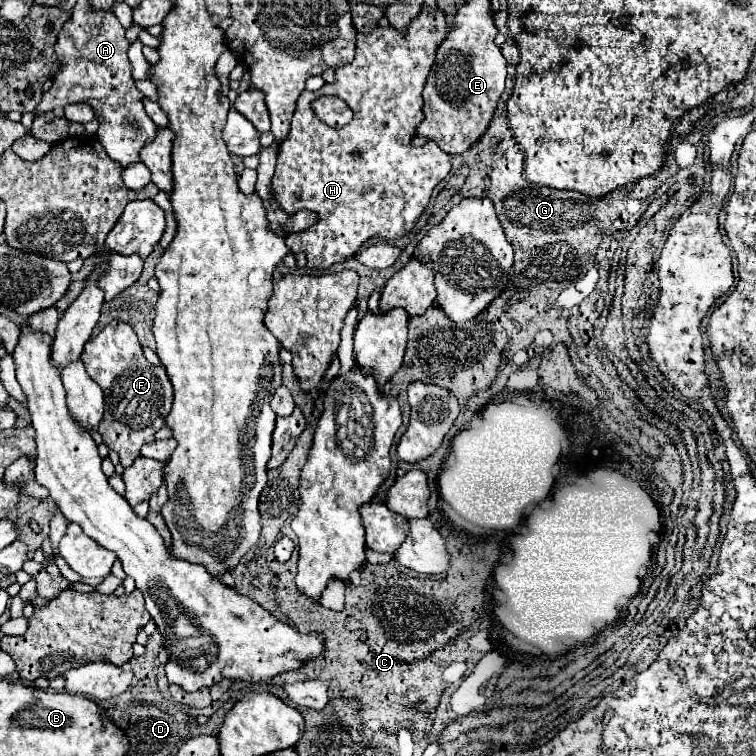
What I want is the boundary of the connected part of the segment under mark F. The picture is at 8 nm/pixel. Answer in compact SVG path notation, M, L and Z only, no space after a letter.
M122 319L110 321L96 339L92 337L84 345L84 365L88 375L104 391L106 411L98 425L98 431L108 449L120 455L122 467L140 457L140 447L154 441L154 433L164 427L164 415L172 407L172 383L160 365L152 365L142 355L142 347L134 329Z

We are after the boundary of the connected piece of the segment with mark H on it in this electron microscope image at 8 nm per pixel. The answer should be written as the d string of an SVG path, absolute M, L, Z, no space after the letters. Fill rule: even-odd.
M422 7L412 19L406 31L392 25L374 27L370 33L356 31L356 57L352 63L336 67L334 83L324 83L322 89L310 93L304 91L298 97L298 107L292 117L292 129L288 139L278 149L276 171L272 177L272 195L282 211L288 215L300 209L310 209L318 213L318 223L300 233L288 233L286 245L296 253L304 253L310 269L328 269L334 263L356 255L360 247L372 239L396 239L406 235L414 221L420 217L434 187L448 175L452 163L436 143L428 141L422 147L414 147L412 139L418 125L424 121L422 113L422 89L426 77L432 69L436 49L448 35L450 27L446 23L446 13L442 9ZM320 95L338 95L354 111L354 119L342 129L330 129L324 125L310 109L310 103Z

